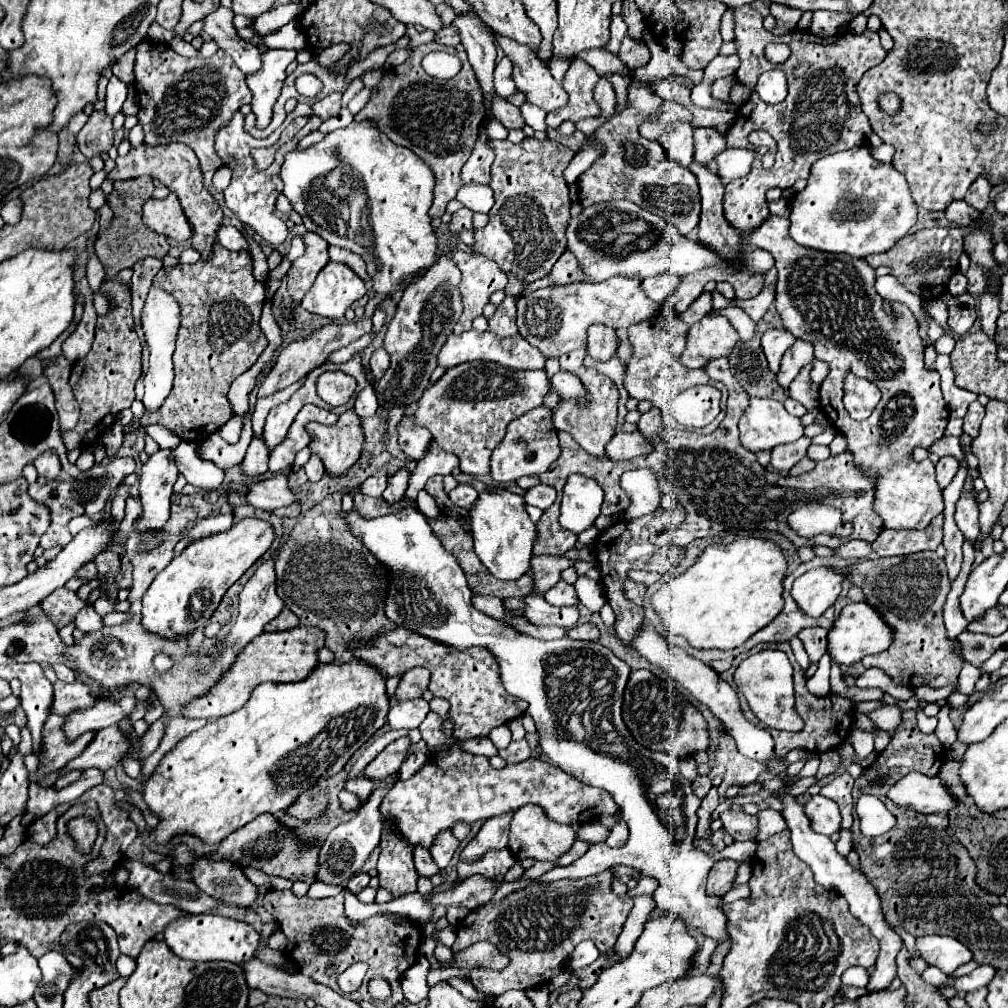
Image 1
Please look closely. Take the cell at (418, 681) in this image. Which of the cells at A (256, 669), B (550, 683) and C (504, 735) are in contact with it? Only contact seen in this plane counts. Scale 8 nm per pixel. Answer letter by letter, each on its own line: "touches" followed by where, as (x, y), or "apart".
A: apart
B: apart
C: apart

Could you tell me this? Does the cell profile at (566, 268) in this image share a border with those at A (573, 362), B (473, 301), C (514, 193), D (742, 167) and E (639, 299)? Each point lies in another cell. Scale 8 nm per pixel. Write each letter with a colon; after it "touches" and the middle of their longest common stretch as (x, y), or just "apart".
A: apart
B: apart
C: touches (544, 276)
D: apart
E: touches (552, 285)

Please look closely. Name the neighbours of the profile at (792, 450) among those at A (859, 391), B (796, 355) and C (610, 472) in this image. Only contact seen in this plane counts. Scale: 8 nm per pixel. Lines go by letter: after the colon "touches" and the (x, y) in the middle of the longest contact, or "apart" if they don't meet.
A: apart
B: apart
C: touches (778, 472)

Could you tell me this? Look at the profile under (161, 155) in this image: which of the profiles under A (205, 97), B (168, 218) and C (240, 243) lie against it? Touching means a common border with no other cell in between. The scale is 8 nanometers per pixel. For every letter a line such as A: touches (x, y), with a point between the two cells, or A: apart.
A: touches (183, 144)
B: touches (184, 212)
C: touches (217, 231)

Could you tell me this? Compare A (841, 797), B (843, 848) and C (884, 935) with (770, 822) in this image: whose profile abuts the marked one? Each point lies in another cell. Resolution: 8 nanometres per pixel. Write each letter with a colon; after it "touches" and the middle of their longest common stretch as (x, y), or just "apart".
A: apart
B: apart
C: touches (784, 818)

